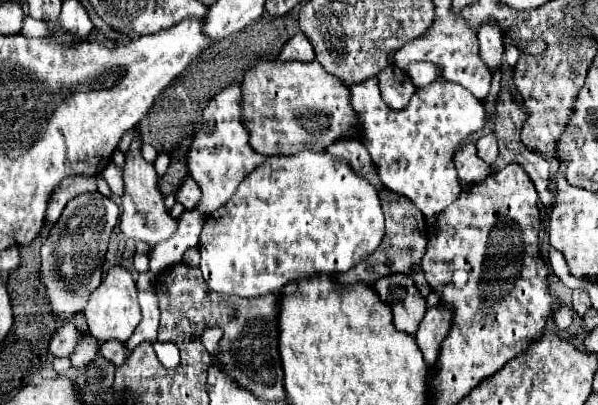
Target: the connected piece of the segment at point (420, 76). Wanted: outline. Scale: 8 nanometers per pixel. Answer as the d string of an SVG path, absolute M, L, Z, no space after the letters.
M416 62L412 66L408 66L408 76L412 78L416 88L424 88L430 86L432 82L436 82L440 78L440 72L434 70L434 66L430 62Z

